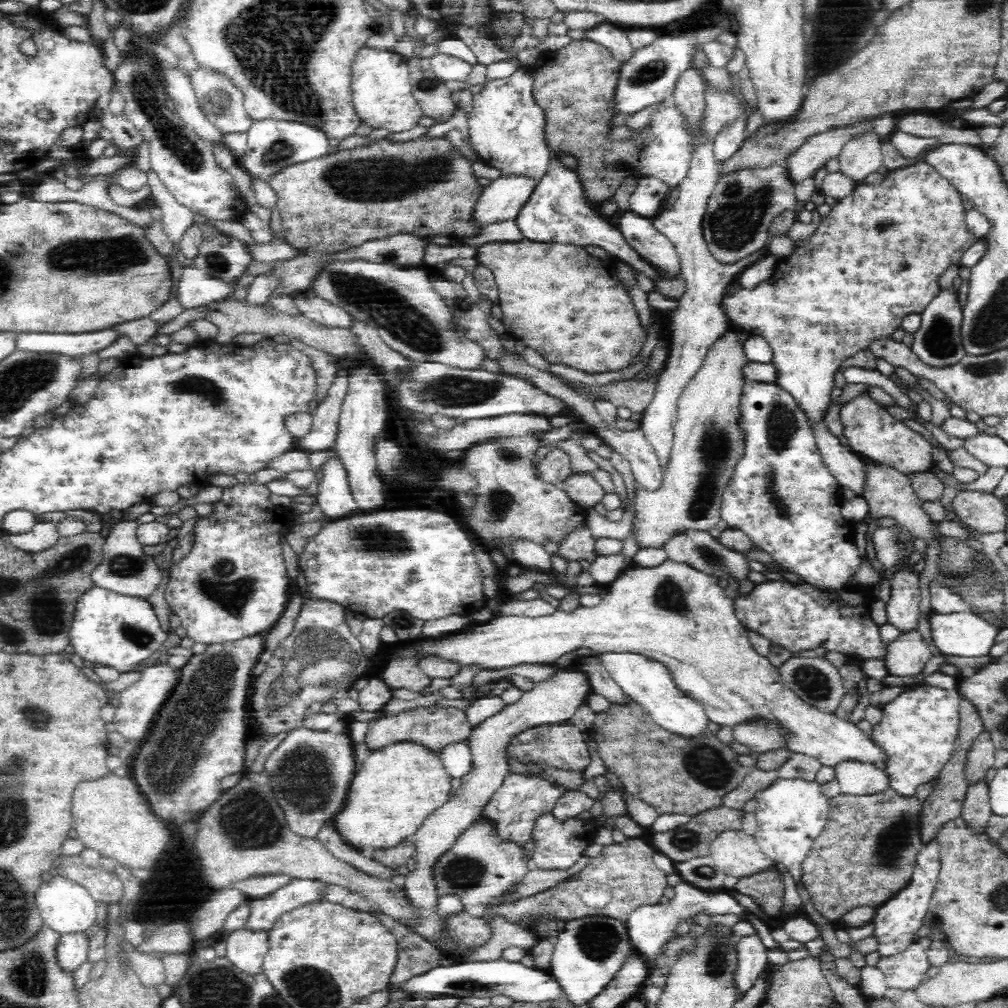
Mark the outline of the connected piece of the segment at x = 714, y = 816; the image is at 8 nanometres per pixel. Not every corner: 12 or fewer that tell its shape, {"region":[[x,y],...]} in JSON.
{"region":[[720,805],[688,824],[654,832],[652,844],[675,862],[710,854],[726,829],[742,829],[742,809]]}

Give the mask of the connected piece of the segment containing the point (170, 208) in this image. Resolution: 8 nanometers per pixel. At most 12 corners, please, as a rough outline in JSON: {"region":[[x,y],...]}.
{"region":[[152,169],[150,197],[162,209],[163,231],[174,242],[195,226],[192,213],[167,193]]}

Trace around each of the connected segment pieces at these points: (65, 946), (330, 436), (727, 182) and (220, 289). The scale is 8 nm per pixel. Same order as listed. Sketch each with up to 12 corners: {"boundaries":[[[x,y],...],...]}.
{"boundaries":[[[64,933],[60,963],[72,971],[88,960],[90,936]],[[348,370],[338,371],[310,430],[293,437],[290,450],[333,448]],[[790,167],[721,171],[703,221],[714,258],[764,247],[797,206]],[[190,264],[182,267],[174,298],[196,308],[226,298],[224,284]]]}

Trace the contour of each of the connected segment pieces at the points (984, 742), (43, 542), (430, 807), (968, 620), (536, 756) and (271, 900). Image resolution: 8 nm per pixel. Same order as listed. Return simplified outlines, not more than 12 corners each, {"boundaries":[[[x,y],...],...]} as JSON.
{"boundaries":[[[983,730],[974,739],[963,771],[969,783],[985,778],[996,748]],[[38,520],[34,528],[4,536],[28,553],[49,550],[59,539],[56,525]],[[406,742],[358,766],[332,823],[390,850],[448,800],[438,754]],[[980,615],[929,617],[944,654],[984,658],[1001,628]],[[571,722],[513,738],[507,756],[584,771],[587,733]],[[293,879],[249,900],[241,930],[268,932],[285,912],[319,900],[321,881]]]}

